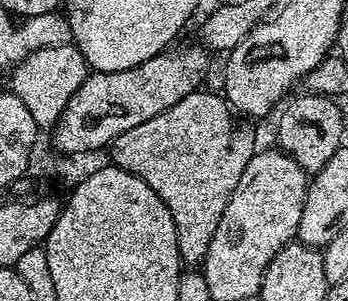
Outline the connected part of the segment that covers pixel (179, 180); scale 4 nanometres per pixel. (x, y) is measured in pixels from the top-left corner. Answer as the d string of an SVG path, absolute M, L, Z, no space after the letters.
M205 90L192 91L187 97L183 97L183 101L179 101L179 105L171 105L171 109L159 113L159 117L151 117L151 121L143 121L143 125L135 125L135 129L127 129L127 133L119 133L119 137L115 137L115 141L107 148L107 154L113 158L110 159L112 166L123 169L127 173L139 177L139 181L151 185L151 189L155 189L155 193L161 198L163 205L167 205L171 217L175 221L177 248L182 260L189 265L197 265L204 260L207 249L211 245L211 237L215 237L215 229L219 229L219 217L223 217L223 209L227 209L227 201L231 201L231 193L235 189L235 185L239 185L239 177L243 177L243 169L247 169L247 161L251 161L251 157L255 154L252 129L245 123L236 123L233 120L234 108L230 107L222 96L220 99L219 96L212 95L211 92Z

